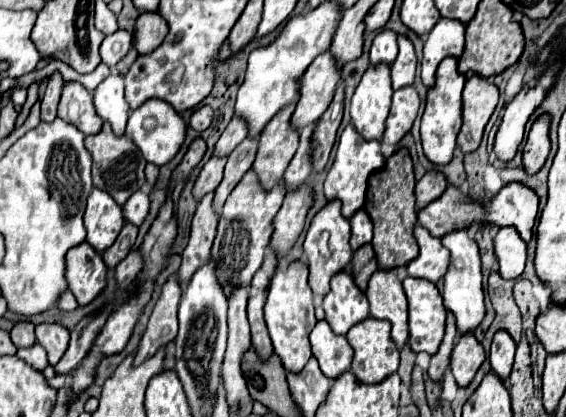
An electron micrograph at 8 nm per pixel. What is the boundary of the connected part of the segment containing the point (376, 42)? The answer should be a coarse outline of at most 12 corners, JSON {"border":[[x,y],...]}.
{"border":[[379,30],[371,44],[371,64],[397,58],[397,34]]}

